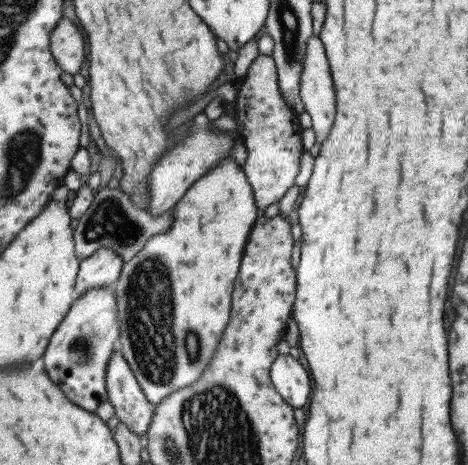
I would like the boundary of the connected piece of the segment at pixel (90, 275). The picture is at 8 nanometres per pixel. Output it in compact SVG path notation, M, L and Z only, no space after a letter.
M97 247L91 255L78 262L74 286L76 297L93 287L112 286L120 276L123 264L115 251L107 247Z

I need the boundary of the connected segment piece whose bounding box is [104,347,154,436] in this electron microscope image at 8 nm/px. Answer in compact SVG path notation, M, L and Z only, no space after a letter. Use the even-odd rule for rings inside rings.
M118 347L107 360L104 381L107 401L113 407L114 417L137 436L146 434L154 405L145 399Z

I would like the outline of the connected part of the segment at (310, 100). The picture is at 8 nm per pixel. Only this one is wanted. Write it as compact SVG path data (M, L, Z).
M314 34L307 40L307 48L305 48L305 58L303 58L303 68L299 74L299 98L301 99L304 111L309 114L311 119L311 127L316 142L323 142L325 136L329 134L331 125L333 124L335 114L335 99L332 85L332 78L326 60L325 52L321 40L317 34Z

